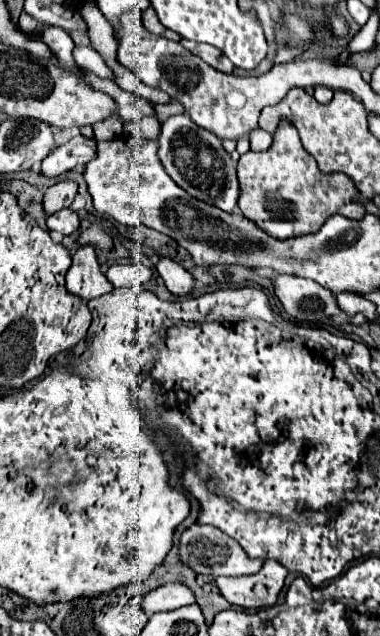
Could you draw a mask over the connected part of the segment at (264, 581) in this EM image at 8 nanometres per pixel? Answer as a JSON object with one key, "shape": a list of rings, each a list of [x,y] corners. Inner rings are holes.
{"shape":[[[267,559],[263,569],[255,575],[215,577],[215,583],[219,593],[231,605],[243,609],[261,609],[277,603],[285,577],[287,577],[287,569],[281,563]]]}

